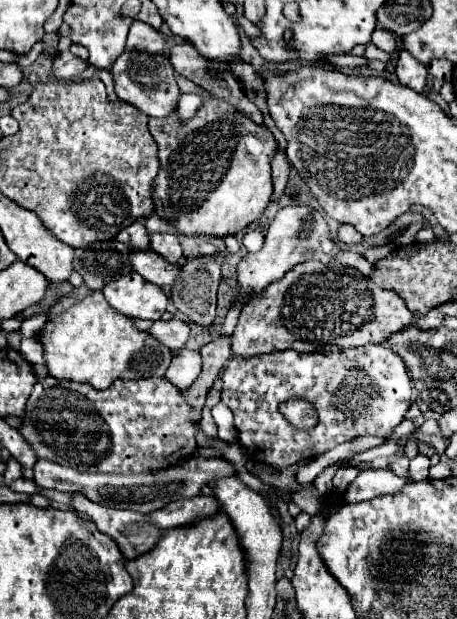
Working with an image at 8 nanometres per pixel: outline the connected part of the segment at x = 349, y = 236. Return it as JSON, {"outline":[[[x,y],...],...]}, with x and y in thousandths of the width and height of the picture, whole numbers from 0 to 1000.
{"outline":[[[746,363],[746,373],[737,376],[737,386],[746,389],[746,393],[755,393],[755,396],[786,396],[790,389],[794,389],[794,380],[790,376],[781,376],[768,363]]]}

